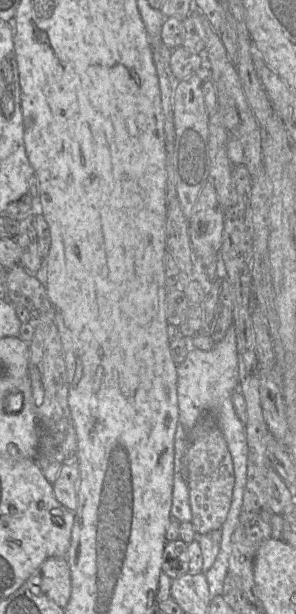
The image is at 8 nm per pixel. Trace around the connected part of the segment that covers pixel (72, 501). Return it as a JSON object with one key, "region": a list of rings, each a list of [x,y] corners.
{"region":[[[75,458],[64,461],[57,479],[52,484],[56,500],[71,512],[75,512],[78,505],[78,480],[79,465],[77,458]]]}

